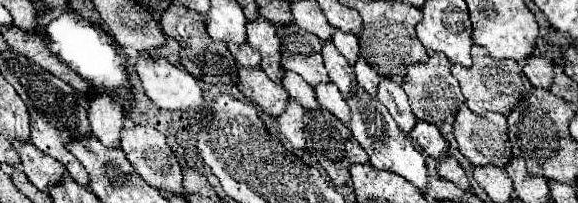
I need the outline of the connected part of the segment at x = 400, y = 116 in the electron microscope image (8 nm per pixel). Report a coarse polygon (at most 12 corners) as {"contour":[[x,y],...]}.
{"contour":[[383,78],[377,100],[405,134],[417,118],[405,90]]}

